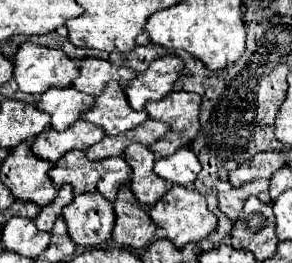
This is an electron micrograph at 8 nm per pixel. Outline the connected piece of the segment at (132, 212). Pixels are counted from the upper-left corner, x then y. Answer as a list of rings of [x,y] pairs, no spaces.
[[[122,185],[118,197],[114,201],[116,225],[112,231],[112,239],[120,247],[146,247],[154,239],[154,231],[158,229],[150,215],[138,205],[130,187]]]

